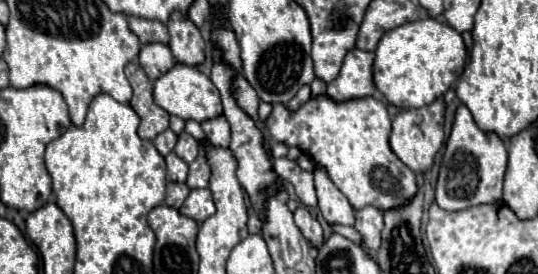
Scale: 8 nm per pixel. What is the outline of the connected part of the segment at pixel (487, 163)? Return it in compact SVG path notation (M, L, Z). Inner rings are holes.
M461 105L455 113L455 125L447 141L437 179L437 193L435 193L437 205L445 211L463 211L477 205L501 203L505 167L507 167L505 143L495 133L483 133L475 125L469 109Z

